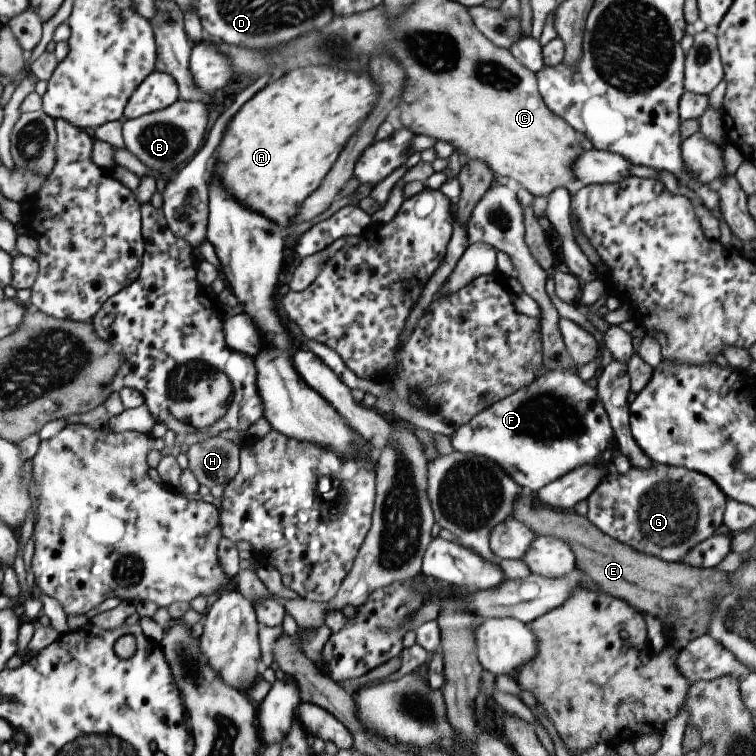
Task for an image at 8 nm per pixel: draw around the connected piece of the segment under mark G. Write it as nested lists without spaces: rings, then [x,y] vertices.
[[[630,466],[625,474],[611,468],[585,498],[585,517],[597,530],[635,552],[677,562],[721,526],[726,499],[708,476],[681,466]]]

